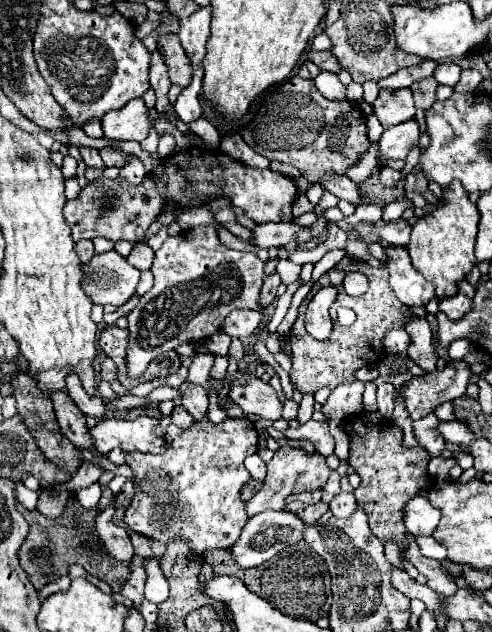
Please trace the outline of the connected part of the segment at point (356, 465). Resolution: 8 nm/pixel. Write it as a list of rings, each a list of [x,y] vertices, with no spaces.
[[[355,415],[343,421],[343,431],[349,438],[349,463],[361,475],[361,483],[355,489],[355,499],[359,507],[369,517],[369,527],[381,539],[381,543],[397,543],[401,555],[429,581],[427,587],[437,591],[439,595],[453,595],[457,591],[455,581],[441,569],[441,563],[435,559],[427,559],[419,553],[417,541],[409,531],[405,531],[405,523],[401,519],[401,511],[413,495],[429,495],[433,487],[433,479],[429,477],[427,465],[431,455],[423,447],[405,447],[403,445],[403,429],[393,423],[379,423],[371,425],[365,417]]]

